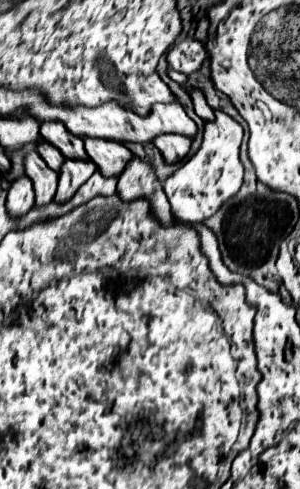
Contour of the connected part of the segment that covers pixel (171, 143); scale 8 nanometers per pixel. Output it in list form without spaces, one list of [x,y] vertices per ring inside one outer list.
[[[162,134],[154,138],[154,146],[162,152],[166,164],[176,164],[180,158],[188,156],[192,140],[180,134]]]

